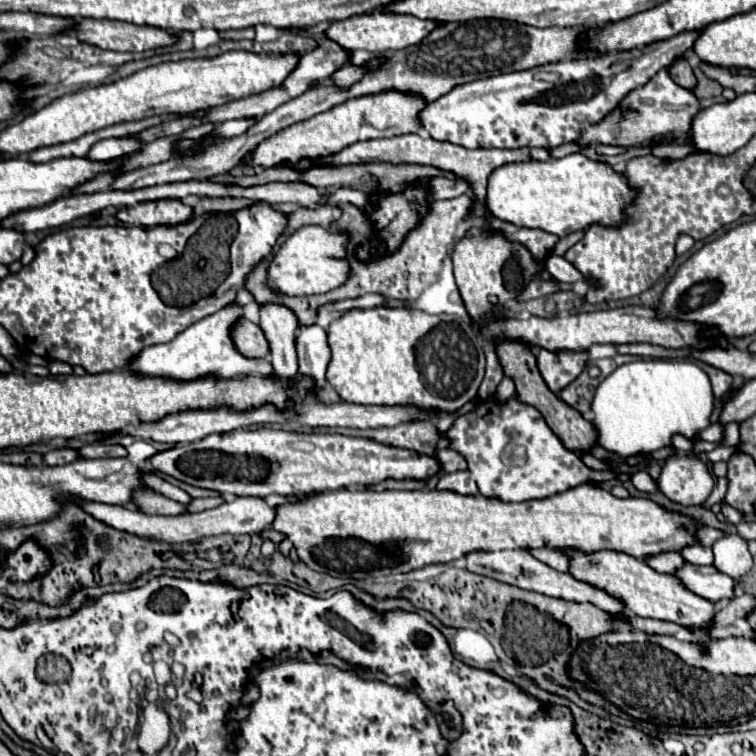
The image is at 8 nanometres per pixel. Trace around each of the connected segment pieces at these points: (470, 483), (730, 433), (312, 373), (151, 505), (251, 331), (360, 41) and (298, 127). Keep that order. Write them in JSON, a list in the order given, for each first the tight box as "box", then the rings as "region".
[{"box":[438,472,478,496],"region":[[[454,472],[454,474],[444,474],[444,478],[438,480],[438,490],[450,490],[456,494],[464,496],[478,496],[478,486],[476,480],[470,478],[470,472]]]},{"box":[720,424,740,446],"region":[[[728,424],[724,428],[724,434],[722,434],[722,440],[720,440],[720,446],[736,446],[740,442],[740,434],[738,434],[738,424]]]},{"box":[296,324,330,390],"region":[[[314,324],[314,326],[300,326],[298,338],[296,338],[296,350],[298,350],[298,364],[300,374],[310,378],[318,390],[326,386],[326,368],[330,362],[330,350],[326,332]]]},{"box":[134,490,186,516],"region":[[[138,490],[136,492],[136,498],[134,502],[140,506],[142,512],[146,514],[162,514],[162,516],[180,516],[180,514],[186,514],[186,506],[162,496],[162,494],[156,494],[152,490]]]},{"box":[232,318,268,358],"region":[[[240,318],[236,326],[232,326],[232,344],[246,358],[264,358],[268,354],[268,340],[260,326]]]},{"box":[326,12,438,52],"region":[[[370,12],[370,14],[360,14],[360,16],[350,16],[340,22],[332,22],[330,28],[326,30],[326,36],[338,42],[346,50],[368,50],[368,52],[386,52],[386,50],[402,50],[408,48],[422,38],[426,38],[438,22],[432,20],[420,20],[410,14],[396,14],[396,12]]]},{"box":[242,92,426,168],"region":[[[380,92],[372,96],[360,96],[352,98],[340,106],[334,106],[332,110],[326,110],[322,114],[316,114],[308,120],[296,122],[278,134],[266,138],[260,142],[250,156],[242,160],[246,166],[262,166],[262,168],[274,168],[284,162],[298,162],[300,158],[324,158],[328,154],[336,154],[344,150],[344,146],[350,146],[360,140],[372,140],[372,138],[390,138],[400,134],[418,132],[420,120],[418,112],[426,106],[424,100],[412,94],[400,94],[400,92]]]}]

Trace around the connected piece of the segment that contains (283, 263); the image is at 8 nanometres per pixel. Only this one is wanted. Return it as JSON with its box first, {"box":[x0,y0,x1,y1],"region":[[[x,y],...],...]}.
{"box":[268,226,348,296],"region":[[[302,226],[274,254],[274,260],[268,266],[268,286],[276,294],[284,296],[310,296],[324,294],[338,288],[348,278],[346,262],[346,242],[348,236],[336,230],[326,230],[322,226]]]}

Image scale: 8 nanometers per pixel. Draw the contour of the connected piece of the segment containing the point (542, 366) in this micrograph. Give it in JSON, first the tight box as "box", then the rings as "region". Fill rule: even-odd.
{"box":[538,350,588,394],"region":[[[548,350],[538,352],[538,370],[546,382],[546,386],[560,394],[570,382],[578,378],[578,374],[584,370],[584,364],[588,360],[586,352],[560,352],[552,354]]]}

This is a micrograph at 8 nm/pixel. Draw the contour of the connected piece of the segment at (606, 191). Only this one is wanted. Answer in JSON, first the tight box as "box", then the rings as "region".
{"box":[486,152,634,238],"region":[[[576,152],[566,158],[514,162],[496,168],[488,178],[486,210],[498,220],[512,222],[520,228],[540,228],[562,238],[570,232],[586,230],[590,224],[618,226],[624,220],[624,206],[634,194],[624,174]]]}

